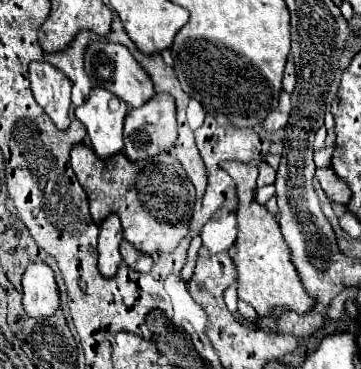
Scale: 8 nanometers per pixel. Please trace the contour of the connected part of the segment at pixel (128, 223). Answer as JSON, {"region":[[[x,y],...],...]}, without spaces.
{"region":[[[74,145],[70,165],[88,195],[92,221],[100,225],[110,213],[116,213],[122,221],[124,239],[138,251],[146,255],[172,253],[188,235],[196,195],[184,167],[170,153],[138,163],[130,163],[122,153],[102,161],[86,145]]]}

